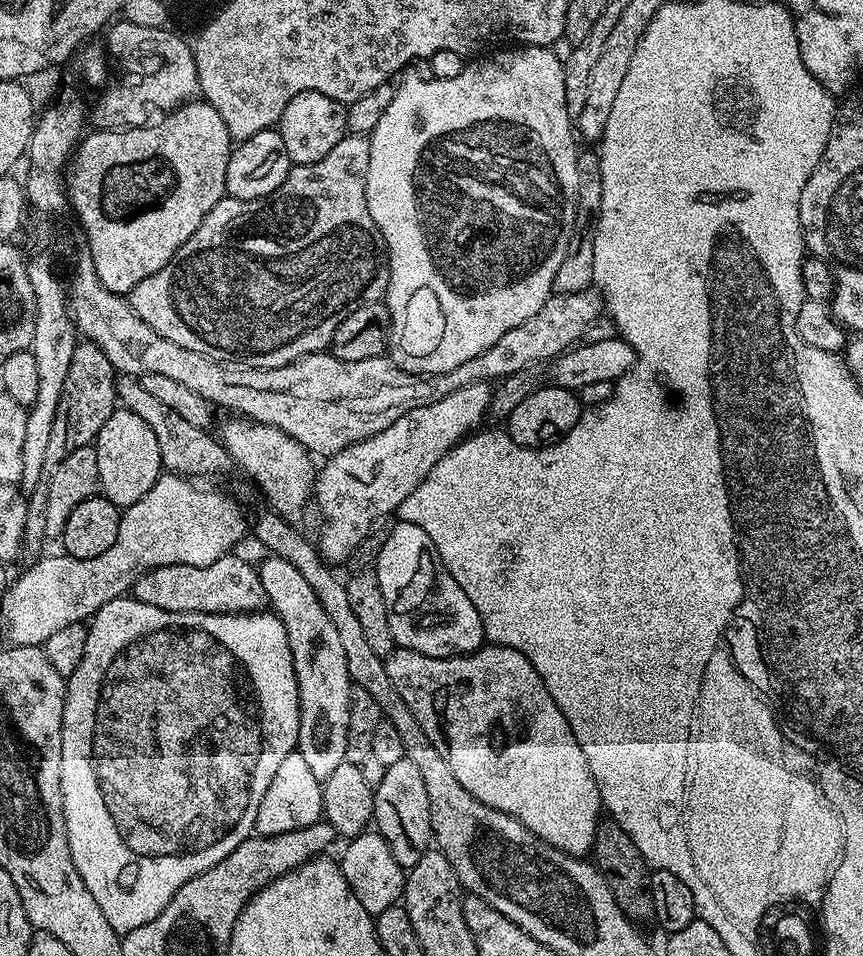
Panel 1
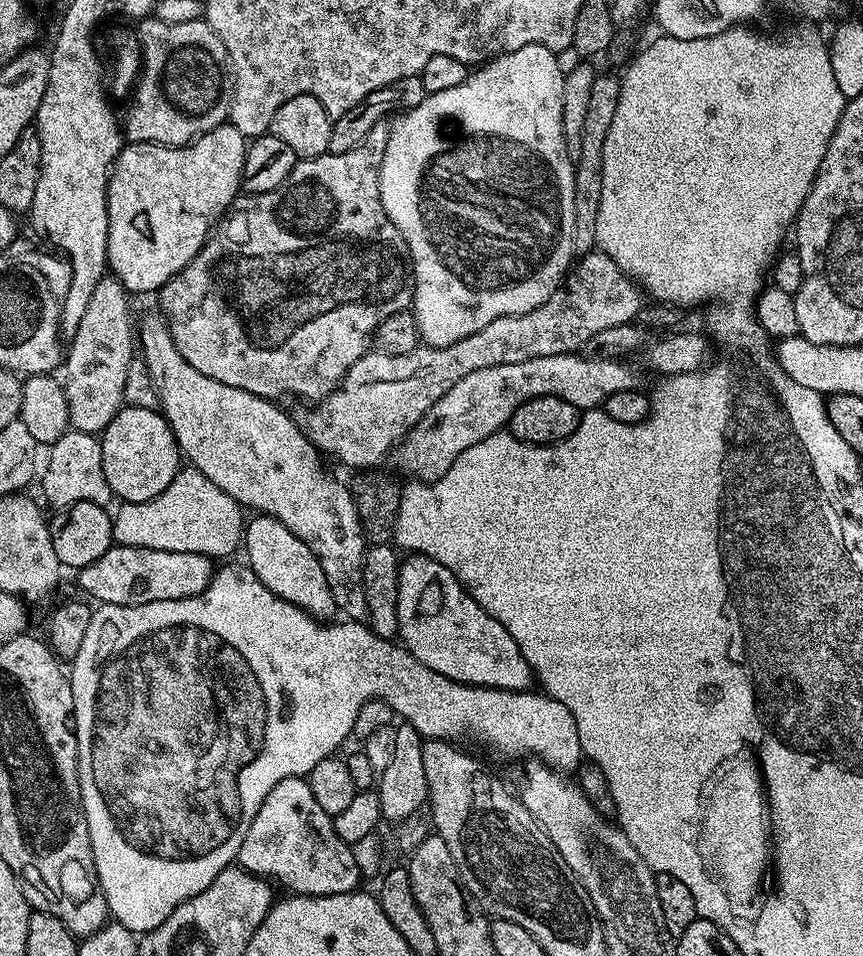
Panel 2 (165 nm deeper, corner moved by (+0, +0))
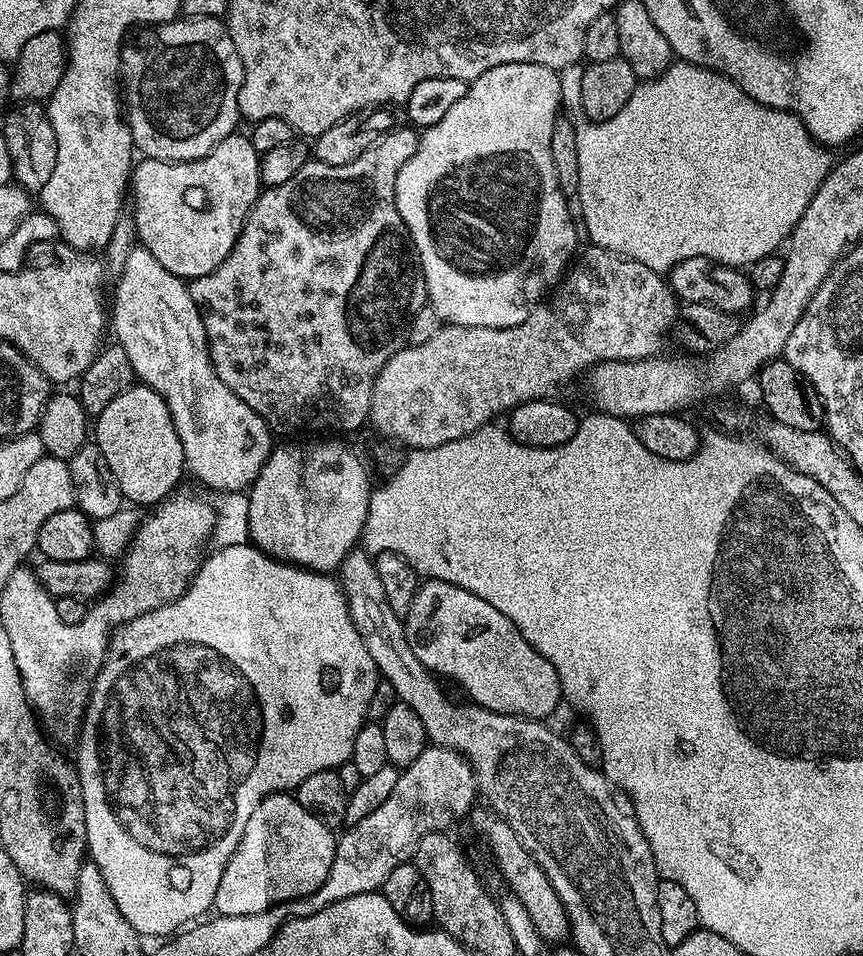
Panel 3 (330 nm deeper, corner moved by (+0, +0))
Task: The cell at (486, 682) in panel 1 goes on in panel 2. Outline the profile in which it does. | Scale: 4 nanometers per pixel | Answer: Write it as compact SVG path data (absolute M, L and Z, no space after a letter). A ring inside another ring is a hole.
M243 563L240 564L228 564L221 572L219 569L219 571L213 575L211 582L206 586L206 590L202 590L198 595L191 596L190 598L182 598L181 600L159 600L158 602L150 602L149 604L100 604L99 607L93 611L92 617L90 618L90 627L86 630L86 639L82 641L82 650L78 650L78 654L70 662L70 679L72 681L72 706L70 712L74 717L74 731L76 734L76 773L80 775L80 803L84 809L86 826L90 830L90 846L92 847L92 861L96 867L96 882L100 885L101 892L104 893L104 900L108 904L108 911L111 919L115 921L115 923L126 926L130 931L137 934L149 932L158 926L162 926L162 922L166 922L166 918L170 918L170 914L182 902L186 902L194 894L206 890L206 886L210 886L210 882L214 882L216 875L218 875L222 869L229 867L229 865L239 857L240 847L246 838L246 830L250 830L250 822L254 822L254 814L258 814L258 806L262 806L266 794L270 794L270 790L274 790L274 786L286 778L294 778L295 776L301 778L307 777L308 772L314 770L314 766L318 766L318 762L322 762L327 756L333 755L333 753L337 751L336 747L338 747L344 739L349 739L349 737L352 736L352 727L358 718L358 710L362 710L362 706L367 700L382 700L386 702L391 706L393 713L395 713L401 721L412 724L414 730L418 730L421 737L424 738L451 741L454 738L452 736L469 728L472 732L484 732L485 742L498 752L509 752L512 756L524 756L523 758L539 758L543 760L544 763L561 770L575 769L577 765L581 763L582 749L580 747L580 739L578 738L578 726L574 726L574 718L570 714L570 710L566 710L566 706L562 706L562 702L553 700L551 696L541 694L539 691L536 693L536 690L511 692L510 690L502 690L501 688L483 688L482 686L474 686L473 684L459 684L458 682L454 682L450 678L446 678L442 674L430 670L430 666L418 662L418 658L414 658L412 653L399 643L378 638L372 633L372 629L363 623L321 623L315 616L308 615L308 613L301 610L298 606L294 606L290 602L278 598L278 594L274 594L269 590L269 588L252 573L251 568L245 566Z

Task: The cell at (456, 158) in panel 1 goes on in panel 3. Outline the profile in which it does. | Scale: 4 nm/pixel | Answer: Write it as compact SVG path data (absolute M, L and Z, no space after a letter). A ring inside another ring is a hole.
M510 62L494 66L494 70L486 70L486 74L469 83L464 97L442 117L442 122L419 133L418 150L414 150L406 166L398 170L396 209L398 214L402 214L402 222L408 228L412 244L416 247L416 255L420 257L420 269L424 272L428 291L427 303L439 314L444 324L491 328L518 326L549 295L550 289L561 283L569 267L568 259L578 246L577 221L572 220L572 212L568 209L569 197L564 196L558 186L558 174L554 174L554 158L550 158L550 134L554 134L554 122L561 115L560 76L561 73L555 68L530 62Z

